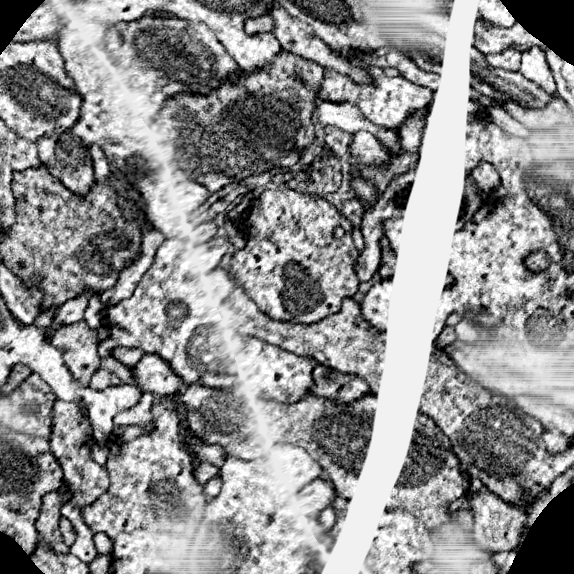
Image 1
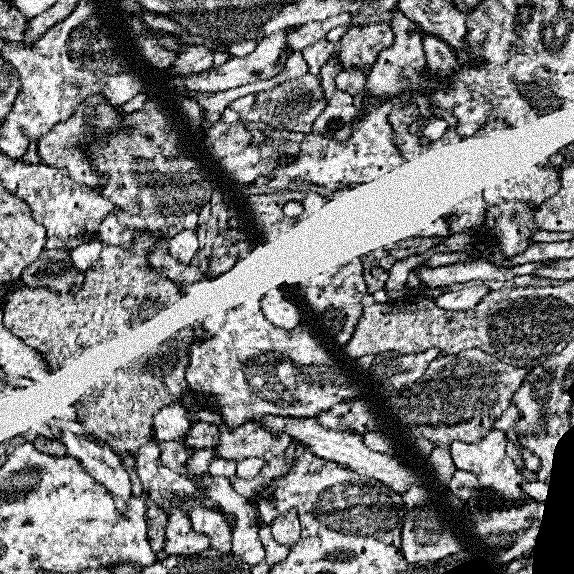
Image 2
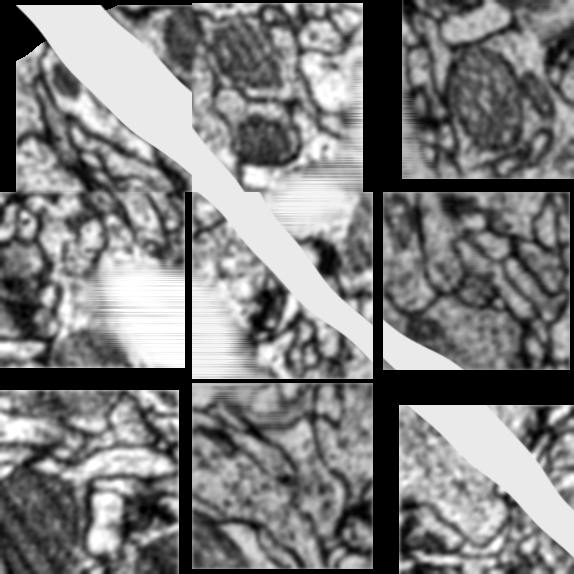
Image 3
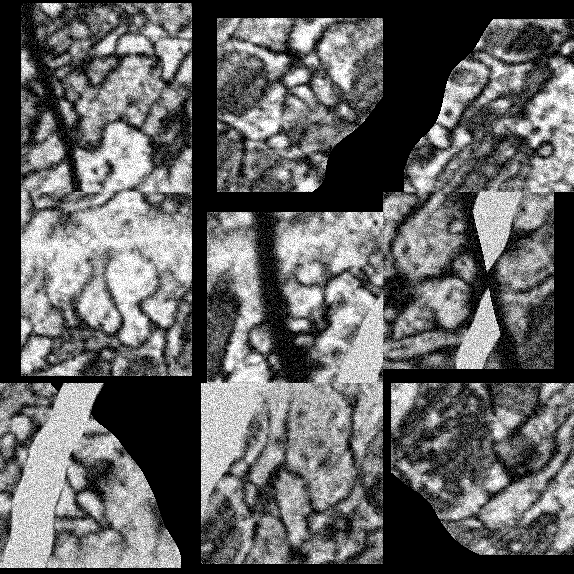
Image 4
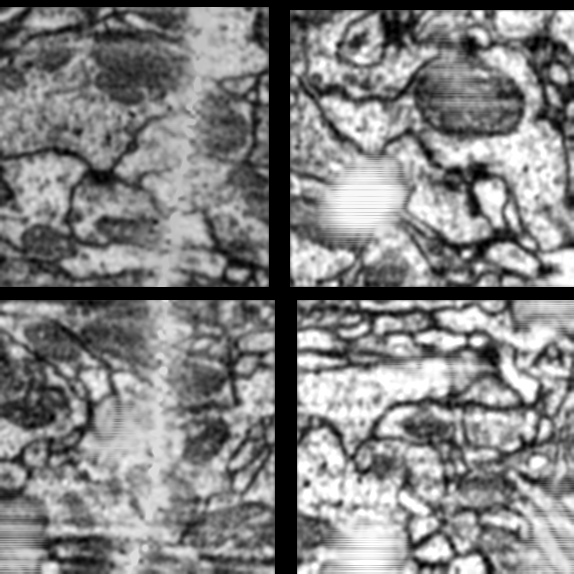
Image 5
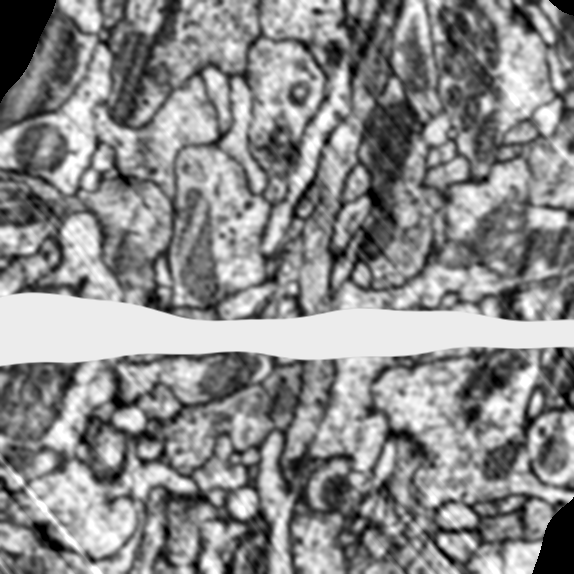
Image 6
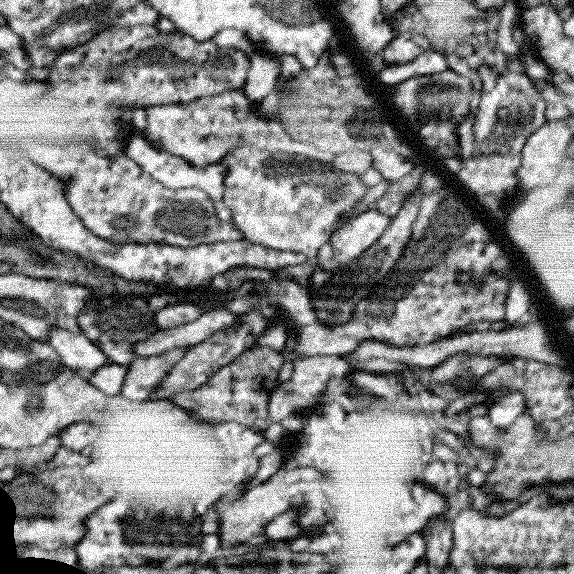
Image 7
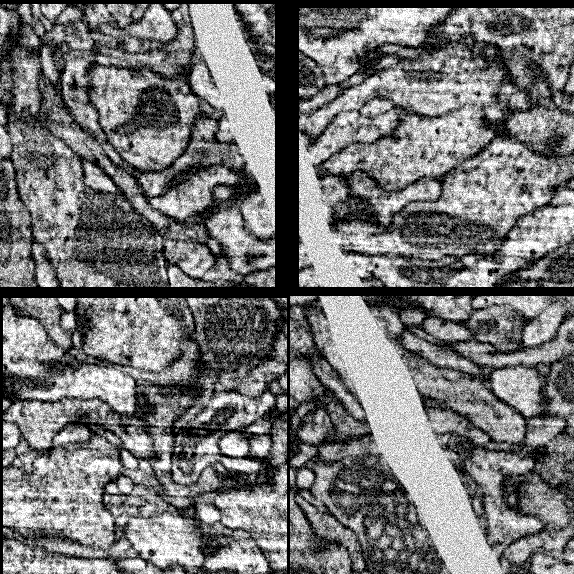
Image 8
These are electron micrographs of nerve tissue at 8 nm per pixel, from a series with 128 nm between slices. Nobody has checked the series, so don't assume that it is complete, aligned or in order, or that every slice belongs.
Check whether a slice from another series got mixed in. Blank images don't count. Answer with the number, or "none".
none

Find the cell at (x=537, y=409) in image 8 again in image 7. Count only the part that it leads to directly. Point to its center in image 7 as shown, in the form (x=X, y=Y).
(x=109, y=380)

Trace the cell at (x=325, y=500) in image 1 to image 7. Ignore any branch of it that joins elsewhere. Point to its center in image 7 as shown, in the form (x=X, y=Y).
(x=142, y=376)

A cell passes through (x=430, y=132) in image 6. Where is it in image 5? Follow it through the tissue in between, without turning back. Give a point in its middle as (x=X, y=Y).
(x=96, y=380)

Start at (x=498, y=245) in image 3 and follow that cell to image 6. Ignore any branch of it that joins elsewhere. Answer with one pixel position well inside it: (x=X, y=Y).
(x=452, y=515)

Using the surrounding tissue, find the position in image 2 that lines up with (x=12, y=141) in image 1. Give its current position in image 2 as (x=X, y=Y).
(x=2, y=291)

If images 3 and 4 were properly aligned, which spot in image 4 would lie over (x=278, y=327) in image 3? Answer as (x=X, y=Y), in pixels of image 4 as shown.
(x=301, y=285)

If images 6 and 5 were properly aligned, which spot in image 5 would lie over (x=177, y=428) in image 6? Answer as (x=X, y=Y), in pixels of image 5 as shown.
(x=446, y=254)

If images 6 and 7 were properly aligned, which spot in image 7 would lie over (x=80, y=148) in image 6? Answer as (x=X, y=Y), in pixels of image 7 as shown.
(x=278, y=34)

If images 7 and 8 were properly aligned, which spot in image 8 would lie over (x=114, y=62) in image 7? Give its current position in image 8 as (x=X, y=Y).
(x=506, y=71)

